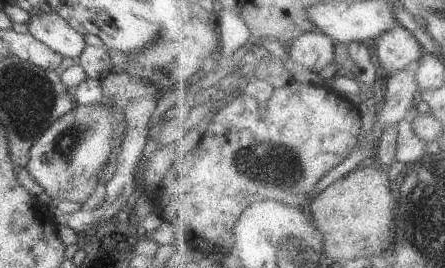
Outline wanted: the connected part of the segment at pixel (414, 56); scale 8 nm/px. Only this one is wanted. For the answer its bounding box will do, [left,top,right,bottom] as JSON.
[377,26,423,74]

